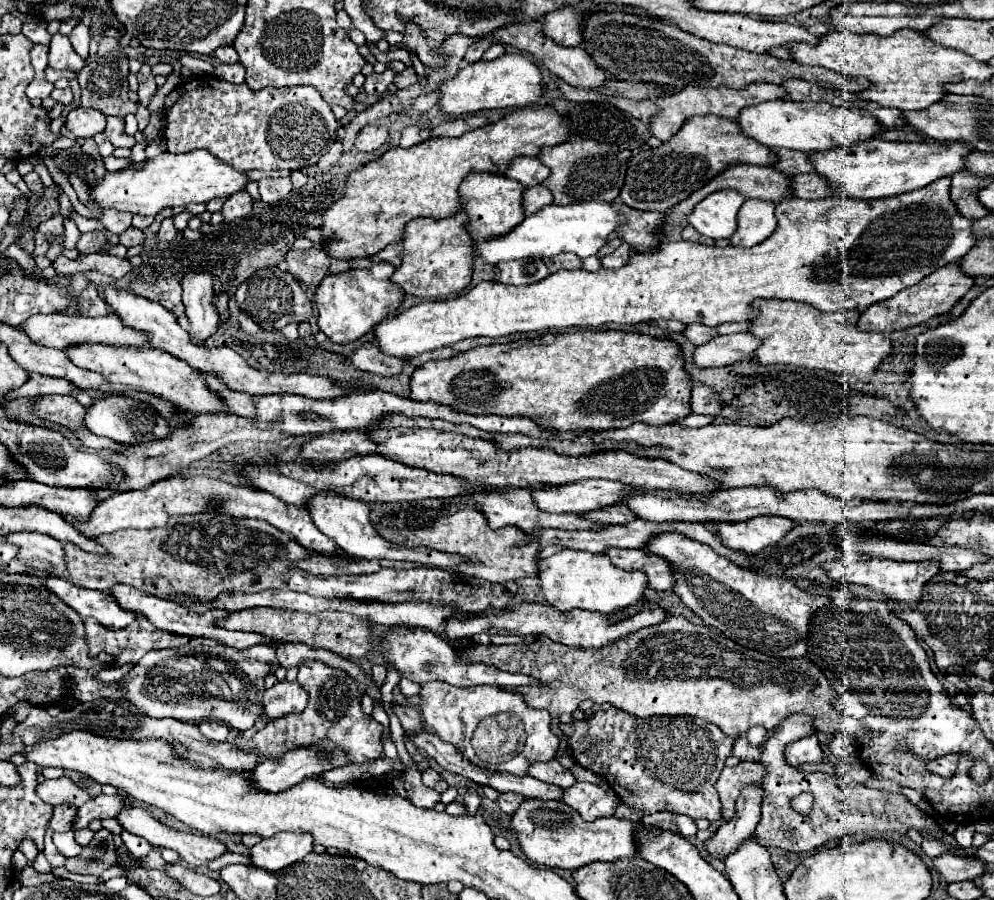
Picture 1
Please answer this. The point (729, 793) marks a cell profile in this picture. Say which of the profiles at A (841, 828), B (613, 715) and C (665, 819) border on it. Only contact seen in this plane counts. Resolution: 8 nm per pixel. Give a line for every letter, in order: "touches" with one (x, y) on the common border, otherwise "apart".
A: touches (764, 770)
B: touches (717, 792)
C: apart

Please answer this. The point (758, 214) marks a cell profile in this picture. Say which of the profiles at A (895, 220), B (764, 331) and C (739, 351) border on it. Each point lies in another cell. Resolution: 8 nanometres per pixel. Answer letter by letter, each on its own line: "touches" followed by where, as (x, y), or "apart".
A: touches (765, 238)
B: apart
C: apart

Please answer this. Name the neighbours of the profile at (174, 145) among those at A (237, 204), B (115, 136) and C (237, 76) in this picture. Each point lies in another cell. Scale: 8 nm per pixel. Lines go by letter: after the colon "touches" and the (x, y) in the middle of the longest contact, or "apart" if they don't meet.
A: apart
B: apart
C: touches (227, 80)

